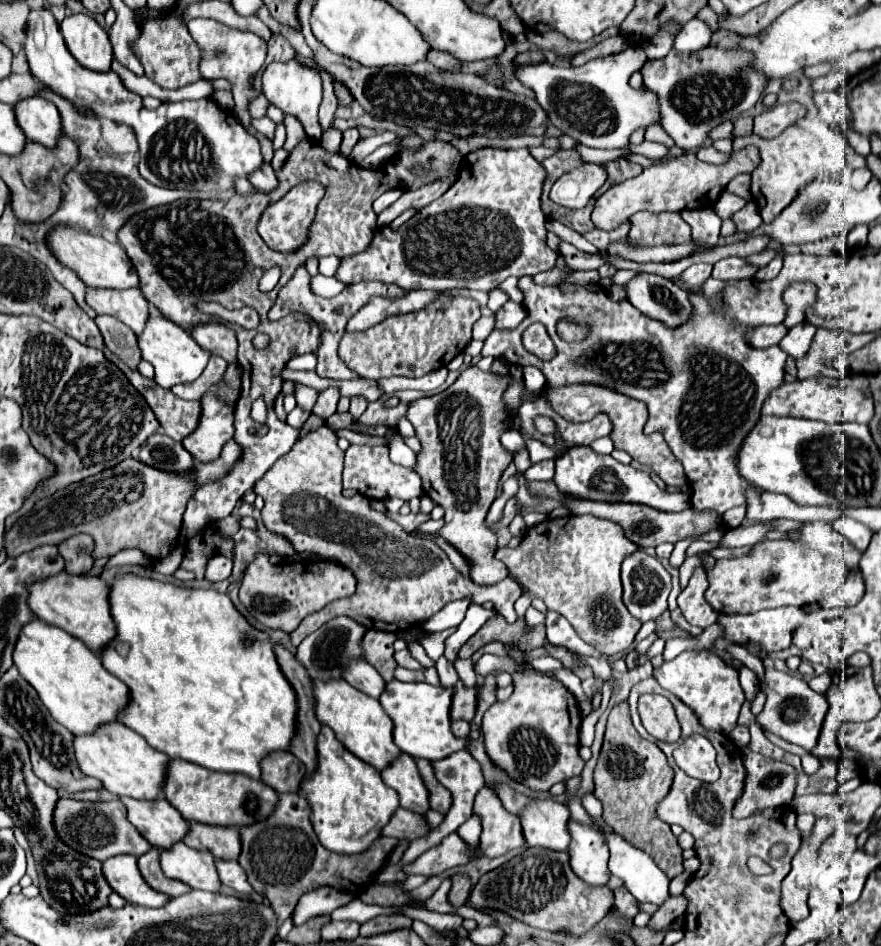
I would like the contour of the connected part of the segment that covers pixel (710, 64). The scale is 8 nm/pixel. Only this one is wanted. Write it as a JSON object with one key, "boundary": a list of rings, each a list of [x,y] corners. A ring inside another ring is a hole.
{"boundary":[[[711,46],[685,56],[671,50],[665,58],[649,58],[641,74],[643,84],[659,94],[661,126],[681,150],[701,148],[715,126],[751,110],[765,88],[763,76],[751,70],[747,56],[731,56]]]}

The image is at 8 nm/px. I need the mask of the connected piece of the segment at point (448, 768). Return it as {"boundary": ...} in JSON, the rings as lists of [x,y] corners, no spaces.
{"boundary":[[[463,750],[463,752],[455,752],[455,754],[447,756],[447,760],[433,762],[433,768],[435,768],[435,776],[439,778],[439,782],[451,792],[451,796],[453,796],[453,804],[451,804],[449,812],[445,814],[445,820],[443,820],[435,830],[431,830],[431,836],[427,836],[427,840],[415,840],[415,844],[409,844],[409,848],[405,850],[403,858],[399,860],[395,865],[395,868],[387,867],[379,870],[379,874],[375,876],[375,882],[378,884],[405,880],[407,876],[402,871],[403,866],[411,864],[413,860],[417,860],[417,858],[419,858],[425,850],[429,850],[431,846],[437,846],[445,836],[449,836],[451,832],[455,832],[455,830],[457,830],[465,820],[469,820],[471,814],[473,814],[473,800],[475,800],[477,792],[485,786],[485,778],[483,778],[483,774],[481,774],[481,766],[479,766],[479,762],[477,762],[467,750]]]}

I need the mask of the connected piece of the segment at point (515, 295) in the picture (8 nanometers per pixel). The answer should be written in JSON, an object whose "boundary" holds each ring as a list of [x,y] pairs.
{"boundary":[[[507,278],[505,282],[499,284],[499,290],[503,290],[509,296],[509,300],[513,300],[513,302],[523,300],[523,294],[519,294],[519,288],[517,288],[517,278]]]}

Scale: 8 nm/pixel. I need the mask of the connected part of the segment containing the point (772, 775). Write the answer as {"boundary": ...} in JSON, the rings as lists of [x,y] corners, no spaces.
{"boundary":[[[745,750],[743,764],[749,774],[747,774],[747,784],[745,784],[743,796],[739,798],[739,804],[735,806],[735,812],[733,812],[735,818],[747,818],[757,810],[791,804],[791,800],[795,796],[795,786],[797,786],[797,770],[791,764],[779,762],[779,760],[763,760],[759,754],[755,754],[751,750]]]}

